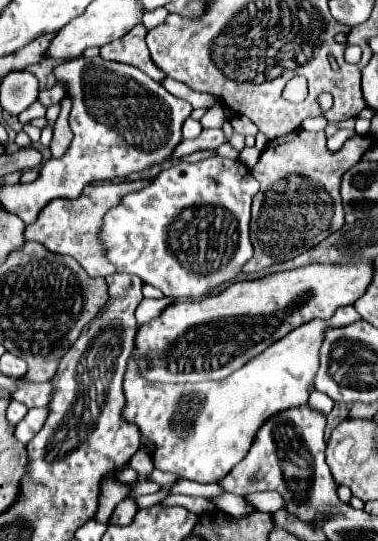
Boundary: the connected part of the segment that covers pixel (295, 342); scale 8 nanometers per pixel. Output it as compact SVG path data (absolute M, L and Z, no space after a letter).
M347 305L343 309L337 309L335 315L331 317L331 321L309 321L307 325L301 325L299 329L293 329L293 333L287 333L287 337L275 341L269 349L265 349L263 353L259 353L259 357L251 359L247 365L243 365L243 369L237 369L237 373L231 373L229 377L221 379L221 381L205 381L205 383L195 383L195 385L155 385L155 383L149 383L149 381L143 381L143 377L139 375L137 367L133 361L129 361L129 369L127 369L127 375L125 375L125 383L123 383L123 393L125 393L125 407L123 407L123 419L127 423L135 423L141 431L143 437L147 437L153 445L155 445L155 451L151 453L151 459L153 459L153 465L155 469L161 469L161 471L173 471L177 473L179 477L185 477L185 479L191 479L191 481L197 481L197 483L217 483L221 481L239 461L243 461L243 457L249 453L255 437L257 437L257 431L263 427L263 423L267 423L273 415L281 413L281 411L287 411L287 409L293 409L293 407L301 407L307 403L309 399L309 393L315 389L313 387L313 377L315 377L315 369L319 367L319 341L323 337L323 329L327 325L349 325L351 321L357 321L359 319L359 313L355 311L353 305Z

